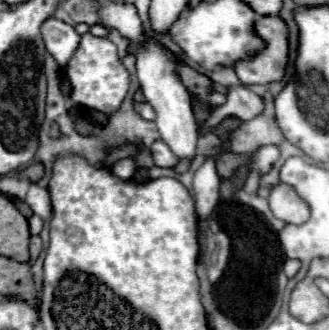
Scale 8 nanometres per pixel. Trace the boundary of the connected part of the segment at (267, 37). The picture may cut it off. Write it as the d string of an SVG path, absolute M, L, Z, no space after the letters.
M258 16L254 22L254 32L256 36L264 42L264 48L260 48L254 56L244 58L234 64L234 72L238 74L242 84L270 84L276 80L282 80L286 72L286 62L288 62L288 30L286 24L278 16Z

